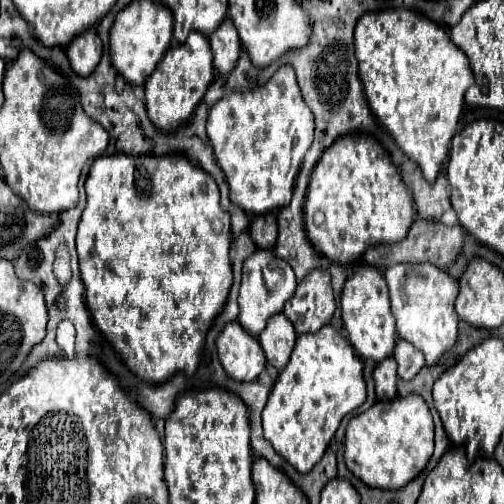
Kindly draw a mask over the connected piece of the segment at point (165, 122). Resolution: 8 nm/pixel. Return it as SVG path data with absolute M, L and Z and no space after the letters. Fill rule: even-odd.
M200 32L190 34L184 44L176 44L168 48L164 58L158 62L156 70L146 82L146 110L154 126L162 130L172 130L180 122L188 120L194 114L194 108L200 104L200 100L206 94L206 88L210 86L214 78L214 66L212 66L212 52L208 46L208 38Z

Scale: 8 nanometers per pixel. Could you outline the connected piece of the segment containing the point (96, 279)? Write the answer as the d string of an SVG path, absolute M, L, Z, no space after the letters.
M114 154L114 156L100 156L96 164L90 168L90 176L86 180L86 194L88 202L80 218L78 236L76 236L76 248L80 258L80 274L86 290L86 306L90 310L90 316L98 330L114 342L116 350L120 352L126 366L132 370L134 376L138 376L142 382L158 384L168 380L176 372L194 374L198 366L198 356L204 344L204 336L212 324L212 320L222 310L228 290L232 286L232 266L230 266L230 244L232 244L232 232L230 232L230 214L220 208L220 194L214 178L206 174L200 166L190 162L184 156L178 154L164 154L164 156L128 156L128 154Z

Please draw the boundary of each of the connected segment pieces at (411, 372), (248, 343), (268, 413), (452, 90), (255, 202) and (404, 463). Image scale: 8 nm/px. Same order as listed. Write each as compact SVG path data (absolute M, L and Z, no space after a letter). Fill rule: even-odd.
M398 338L398 342L396 342L394 358L398 362L398 376L402 380L412 380L426 364L424 354L420 354L420 350L416 350L410 342L406 342L402 338Z
M228 322L216 338L218 358L230 378L252 382L266 368L264 350L256 336L248 334L238 322Z
M332 324L322 326L316 334L300 334L296 338L296 346L290 356L290 362L280 372L280 376L268 396L264 412L262 412L264 436L298 472L306 474L314 468L314 464L326 452L334 432L340 426L340 420L348 412L356 410L364 400L366 400L366 384L364 384L364 376L362 376L360 358L352 350L352 346L346 340L346 334L342 330L334 328Z
M408 8L362 14L354 28L354 44L356 60L360 66L360 80L372 114L386 126L400 150L422 168L426 180L434 182L444 158L448 156L450 140L458 128L464 104L464 90L472 84L468 56L464 56L464 52L456 48L456 44L446 34L444 26Z
M288 64L280 66L264 86L258 86L252 90L226 92L208 110L206 132L212 142L214 156L230 184L232 204L240 206L246 214L260 216L270 210L282 208L290 202L292 190L294 190L294 180L302 166L302 158L314 140L314 116L308 110L306 102L302 100L302 94L300 94L298 82L296 82L296 74Z
M418 394L398 396L392 402L376 402L372 408L362 412L360 416L354 416L348 422L346 428L346 440L344 440L344 462L348 470L360 478L370 488L382 488L382 490L398 490L400 486L408 484L416 474L424 470L434 450L434 422L432 414Z

